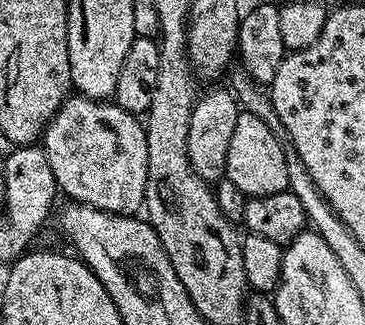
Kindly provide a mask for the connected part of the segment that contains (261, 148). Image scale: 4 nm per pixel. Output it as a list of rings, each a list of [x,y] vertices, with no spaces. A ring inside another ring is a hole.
[[[238,113],[235,120],[235,133],[231,136],[231,144],[227,147],[227,164],[225,177],[249,198],[259,196],[275,196],[275,192],[283,192],[289,188],[287,180],[287,156],[285,146],[277,139],[278,131],[267,125],[259,116]]]

